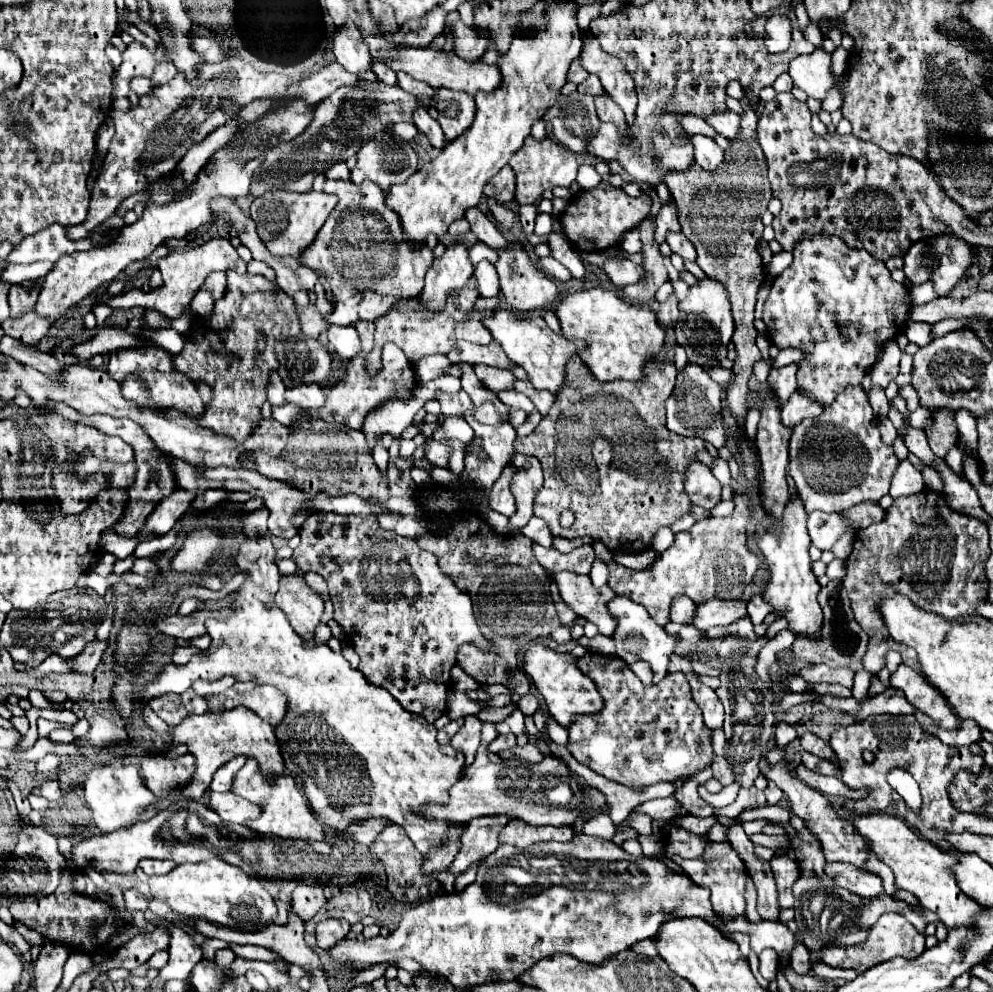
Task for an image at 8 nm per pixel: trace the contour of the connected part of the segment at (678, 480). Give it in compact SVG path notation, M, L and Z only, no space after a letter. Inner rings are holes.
M580 357L568 363L568 379L562 385L562 391L556 397L556 405L550 409L546 417L542 417L540 425L534 433L524 439L516 439L516 451L524 451L528 455L536 455L544 469L544 485L536 493L534 499L534 515L542 517L554 537L594 537L606 543L610 551L622 553L638 553L652 545L652 539L658 527L672 525L684 513L690 513L690 497L684 491L682 475L690 461L694 461L698 451L706 451L706 445L698 437L680 437L674 435L666 427L664 403L674 389L676 369L672 361L650 361L646 363L648 379L640 381L610 381L600 383L592 377L588 367L580 361ZM564 417L574 417L572 421L564 421ZM666 455L676 455L676 461L668 461ZM570 509L574 513L574 525L564 529L560 525L560 513Z

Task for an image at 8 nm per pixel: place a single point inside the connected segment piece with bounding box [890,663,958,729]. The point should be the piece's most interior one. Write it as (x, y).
(925, 698)

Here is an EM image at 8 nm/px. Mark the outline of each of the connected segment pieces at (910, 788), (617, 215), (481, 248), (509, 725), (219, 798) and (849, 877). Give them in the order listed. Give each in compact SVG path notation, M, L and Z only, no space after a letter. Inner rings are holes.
M894 769L894 771L890 771L886 779L888 779L890 787L892 787L894 791L898 791L912 809L918 809L918 807L922 805L918 783L916 783L904 769Z
M598 183L594 189L584 189L578 195L574 195L566 207L566 211L560 215L560 225L566 235L566 239L572 243L572 247L580 253L590 251L606 251L620 243L622 235L638 223L646 219L650 213L650 195L640 193L638 197L626 195L622 189L612 187L610 183Z
M476 243L476 245L472 245L470 247L470 259L474 261L474 265L476 263L480 263L480 261L490 261L490 263L496 263L498 261L498 253L496 251L492 251L490 247L486 247L484 243Z
M514 711L510 717L506 717L504 721L498 723L498 733L500 735L526 735L526 727L524 727L524 715L522 711Z
M210 793L210 807L222 817L226 823L242 823L246 825L250 819L258 819L262 809L256 803L242 799L240 795L228 793Z
M826 863L824 873L838 885L860 897L872 899L884 893L882 879L868 871L858 871L858 867L850 867L850 863Z

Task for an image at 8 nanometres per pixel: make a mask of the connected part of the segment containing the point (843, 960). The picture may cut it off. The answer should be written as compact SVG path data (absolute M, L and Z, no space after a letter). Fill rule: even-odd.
M886 913L878 919L878 923L872 927L868 939L860 945L854 945L850 949L842 949L842 957L840 959L828 959L834 961L830 963L832 967L842 967L842 969L856 969L856 973L866 971L868 967L874 967L882 961L888 961L892 957L906 957L906 959L914 959L924 951L924 935L908 923L906 917L898 915L898 913Z

